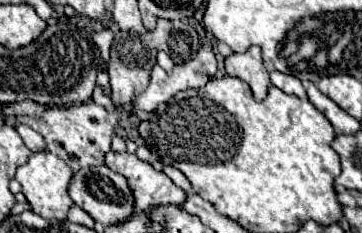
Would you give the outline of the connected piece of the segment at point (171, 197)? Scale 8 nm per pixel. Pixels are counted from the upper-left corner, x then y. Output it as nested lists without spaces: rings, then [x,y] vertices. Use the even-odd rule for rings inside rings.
[[[109,150],[105,154],[105,166],[125,176],[135,196],[133,216],[157,204],[183,204],[187,200],[187,192],[175,186],[167,174],[155,170],[149,162],[139,160],[137,154]]]

